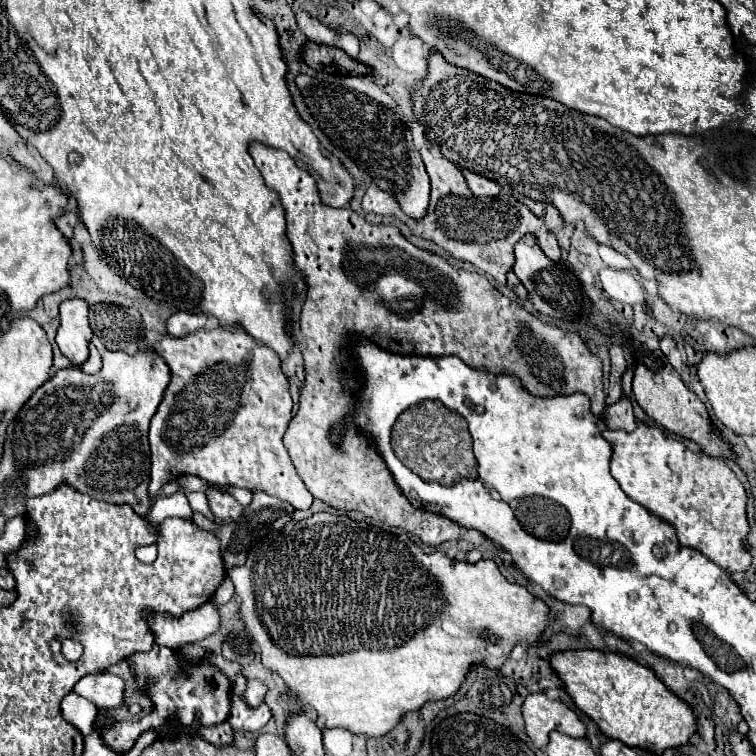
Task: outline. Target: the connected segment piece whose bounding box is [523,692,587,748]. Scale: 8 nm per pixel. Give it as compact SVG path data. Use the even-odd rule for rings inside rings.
M543 692L527 696L523 704L525 730L537 748L545 748L549 732L559 730L573 738L585 738L585 724L579 714L559 700L549 700Z

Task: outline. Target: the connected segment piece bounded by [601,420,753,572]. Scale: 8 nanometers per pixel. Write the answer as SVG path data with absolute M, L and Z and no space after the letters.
M635 420L637 428L633 432L625 430L603 430L603 438L611 444L611 476L621 484L625 494L647 508L657 518L669 522L679 538L681 546L689 546L705 554L711 562L721 566L727 572L745 572L751 566L751 552L745 546L749 534L749 520L747 520L747 494L745 486L735 478L733 470L721 458L711 458L705 454L691 452L679 440L667 438L655 426Z

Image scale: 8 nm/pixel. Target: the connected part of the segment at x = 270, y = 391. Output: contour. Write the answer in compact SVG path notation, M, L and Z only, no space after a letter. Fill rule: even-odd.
M215 328L197 330L183 338L165 336L145 348L159 354L171 370L171 382L163 400L151 418L149 444L151 444L151 500L157 498L161 486L179 476L193 474L207 482L225 486L241 486L263 490L289 502L297 510L309 510L313 496L295 472L295 466L283 446L283 434L291 422L291 394L289 380L279 366L279 356L265 344L255 342L241 328Z

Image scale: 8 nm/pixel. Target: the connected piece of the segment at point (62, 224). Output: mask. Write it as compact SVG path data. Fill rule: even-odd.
M65 212L61 218L55 220L57 228L59 228L63 234L67 234L67 238L73 238L73 228L77 226L77 222L79 222L79 216L73 214L73 212Z

